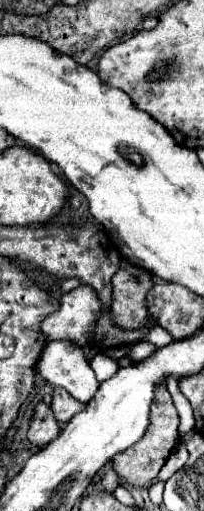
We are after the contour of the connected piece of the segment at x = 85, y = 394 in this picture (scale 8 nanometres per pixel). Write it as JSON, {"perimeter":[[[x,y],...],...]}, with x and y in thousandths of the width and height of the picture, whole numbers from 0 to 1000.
{"perimeter":[[[240,667],[181,722],[221,746],[328,761],[397,789],[436,789],[485,761],[407,683],[338,667]]]}

